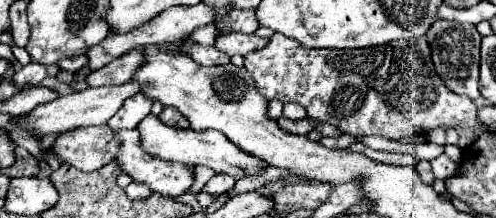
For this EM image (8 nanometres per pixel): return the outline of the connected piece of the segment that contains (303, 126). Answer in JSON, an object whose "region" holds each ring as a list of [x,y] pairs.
{"region":[[[284,116],[278,118],[277,123],[281,129],[296,135],[306,135],[314,130],[314,122],[310,118],[303,120],[285,120]]]}

